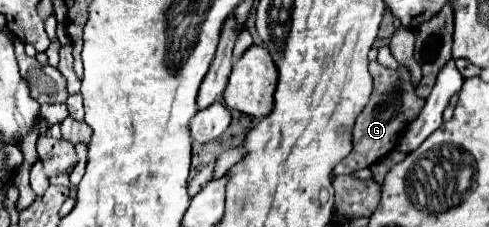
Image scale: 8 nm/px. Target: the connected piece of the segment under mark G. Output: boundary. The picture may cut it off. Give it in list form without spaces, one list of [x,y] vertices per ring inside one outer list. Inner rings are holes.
[[[371,61],[369,73],[373,77],[373,93],[365,109],[355,119],[353,151],[333,169],[333,175],[349,175],[357,169],[371,167],[375,161],[379,161],[389,151],[393,151],[401,131],[407,127],[409,121],[413,121],[419,115],[419,111],[425,105],[425,101],[417,97],[415,87],[411,85],[411,73],[405,67],[399,67],[393,71],[393,69],[379,65],[377,61]]]

